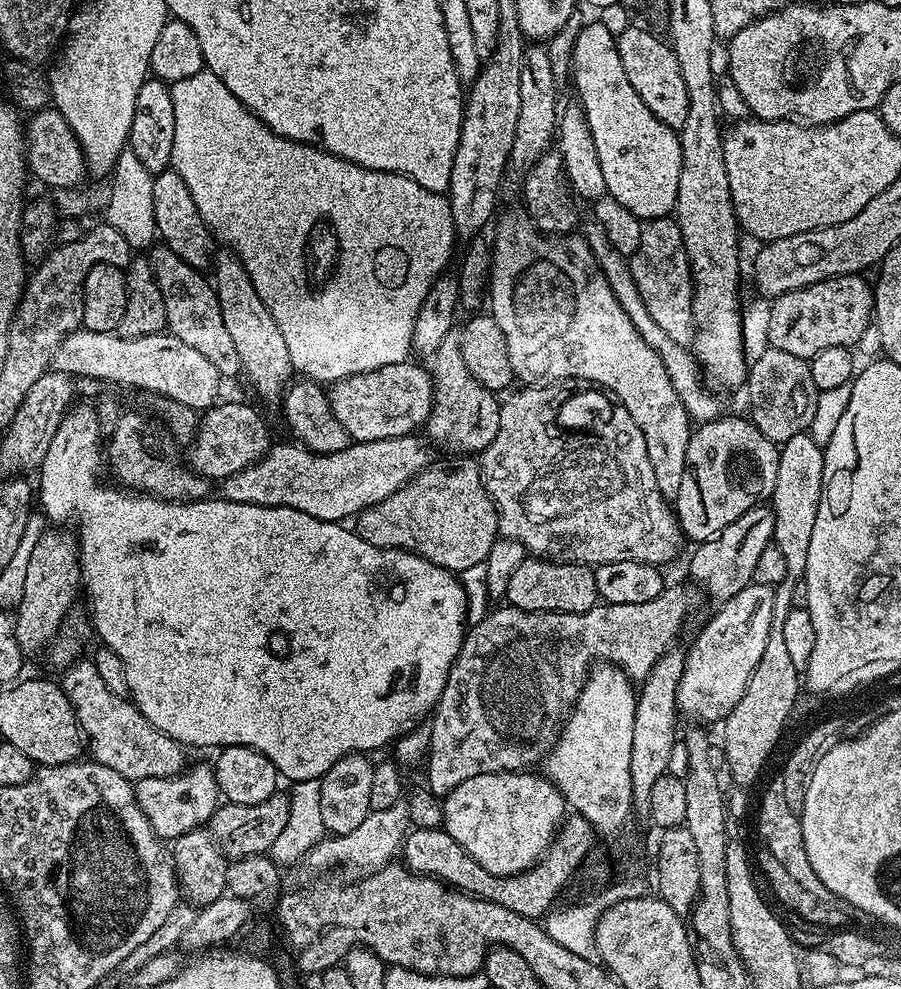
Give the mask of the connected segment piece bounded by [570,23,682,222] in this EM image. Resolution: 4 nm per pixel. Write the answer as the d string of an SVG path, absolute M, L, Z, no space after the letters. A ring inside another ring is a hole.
M585 23L581 27L580 33L576 35L576 41L572 46L571 80L573 86L576 87L577 92L580 94L578 103L584 109L586 122L589 123L590 133L593 134L594 147L598 154L598 163L602 166L603 177L608 188L607 195L613 196L618 202L622 202L622 206L626 206L626 210L630 210L630 214L637 216L641 222L667 217L675 209L676 199L678 198L678 174L682 170L682 146L680 145L680 137L677 129L666 126L661 120L654 118L654 114L650 114L650 106L646 106L646 102L642 102L642 98L638 98L638 90L634 90L634 86L630 86L630 78L626 78L626 70L622 70L622 58L618 58L616 36L606 25Z

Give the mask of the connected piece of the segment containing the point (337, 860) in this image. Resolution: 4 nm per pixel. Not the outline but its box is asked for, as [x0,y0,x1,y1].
[306,802,410,874]

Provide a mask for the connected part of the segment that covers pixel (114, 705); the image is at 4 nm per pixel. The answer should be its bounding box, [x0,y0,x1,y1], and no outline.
[62,658,186,782]

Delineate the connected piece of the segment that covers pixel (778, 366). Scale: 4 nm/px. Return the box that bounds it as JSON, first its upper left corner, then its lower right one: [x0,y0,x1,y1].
[748,347,818,446]

